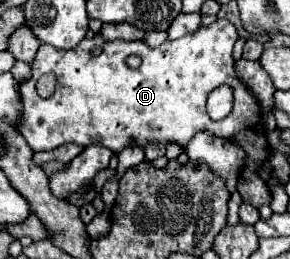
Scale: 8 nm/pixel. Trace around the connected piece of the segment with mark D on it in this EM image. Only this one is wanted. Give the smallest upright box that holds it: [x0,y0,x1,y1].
[18,18,272,208]

